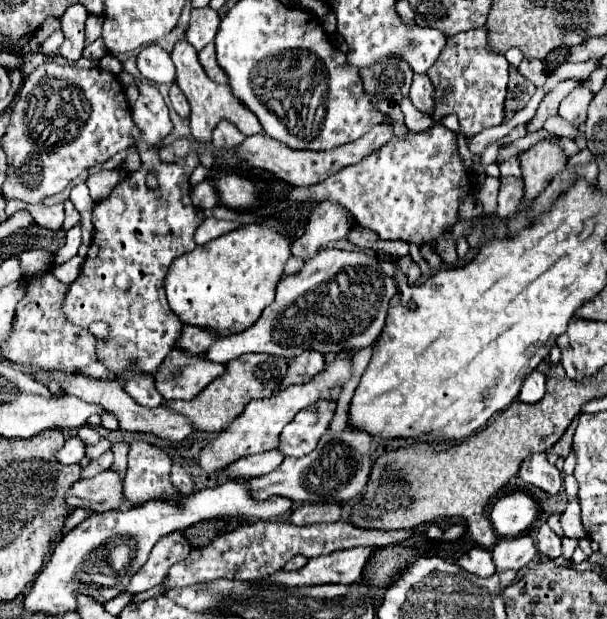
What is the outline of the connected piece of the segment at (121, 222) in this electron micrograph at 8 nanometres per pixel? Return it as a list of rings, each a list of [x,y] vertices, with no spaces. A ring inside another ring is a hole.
[[[127,72],[119,74],[119,80],[125,88],[139,88],[139,98],[131,108],[131,116],[141,130],[141,138],[135,142],[141,156],[141,168],[119,182],[107,198],[95,202],[93,240],[81,274],[69,284],[61,306],[65,320],[83,330],[89,330],[93,322],[109,324],[107,340],[97,340],[97,362],[105,364],[109,374],[115,376],[125,372],[131,364],[153,374],[173,350],[183,324],[167,304],[163,282],[171,262],[197,246],[193,232],[203,222],[189,198],[189,176],[199,164],[197,154],[187,154],[175,162],[165,162],[157,154],[161,148],[159,142],[173,130],[163,96],[153,84],[141,82]],[[149,170],[155,170],[159,182],[155,190],[145,186]]]

